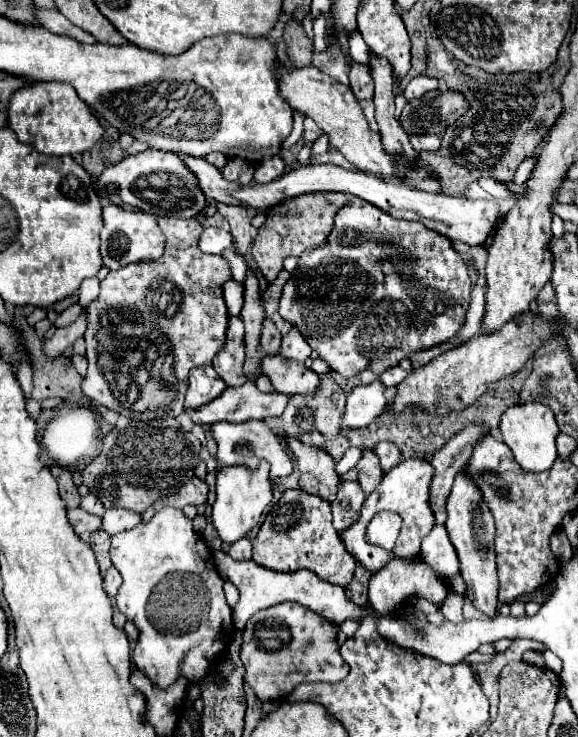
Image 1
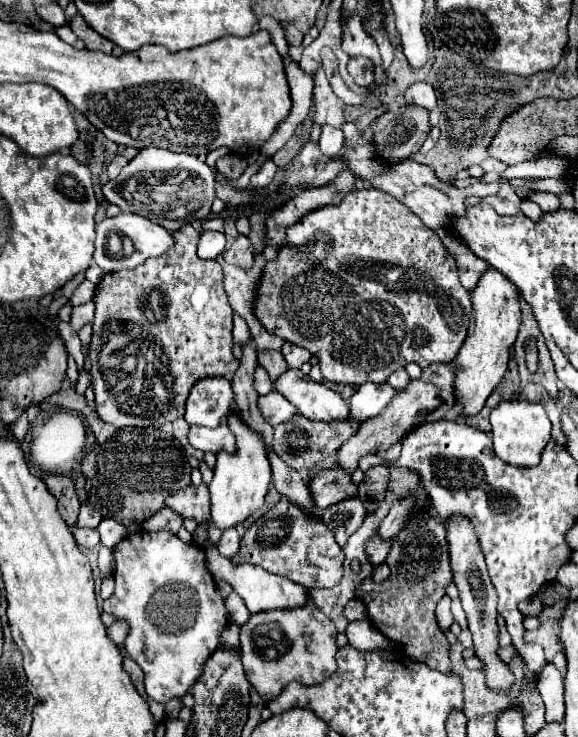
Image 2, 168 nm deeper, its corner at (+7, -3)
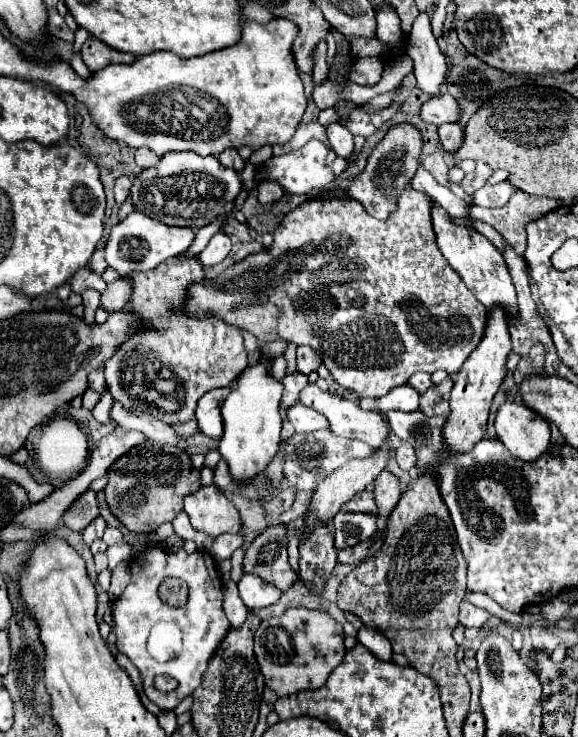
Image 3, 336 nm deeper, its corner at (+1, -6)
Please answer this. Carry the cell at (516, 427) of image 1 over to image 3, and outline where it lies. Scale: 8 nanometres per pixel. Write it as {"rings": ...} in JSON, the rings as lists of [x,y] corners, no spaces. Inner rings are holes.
{"rings":[[[519,403],[499,407],[495,431],[509,453],[521,461],[535,461],[549,447],[549,423]]]}

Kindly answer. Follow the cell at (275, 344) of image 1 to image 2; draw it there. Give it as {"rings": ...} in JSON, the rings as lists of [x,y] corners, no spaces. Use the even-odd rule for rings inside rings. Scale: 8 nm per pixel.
{"rings":[[[259,350],[257,358],[259,358],[259,366],[263,366],[269,372],[271,380],[275,380],[279,374],[287,370],[287,362],[283,360],[283,354],[279,350]]]}

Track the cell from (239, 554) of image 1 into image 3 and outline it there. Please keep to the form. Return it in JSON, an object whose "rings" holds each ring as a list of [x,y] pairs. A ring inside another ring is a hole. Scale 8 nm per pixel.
{"rings":[[[225,533],[225,535],[221,535],[221,537],[215,537],[209,553],[213,555],[213,559],[223,561],[223,559],[229,559],[231,553],[233,553],[237,547],[241,547],[241,545],[243,545],[243,537],[241,537],[239,533],[237,533],[237,535]]]}

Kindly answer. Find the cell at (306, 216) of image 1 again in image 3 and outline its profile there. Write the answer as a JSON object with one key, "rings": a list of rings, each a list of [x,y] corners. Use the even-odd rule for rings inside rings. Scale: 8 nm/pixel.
{"rings":[[[403,123],[403,125],[395,125],[387,135],[385,139],[373,149],[369,161],[367,161],[367,167],[361,175],[357,175],[349,189],[347,189],[347,195],[359,203],[363,203],[365,211],[377,219],[387,219],[395,209],[397,209],[397,199],[399,195],[405,191],[405,187],[411,183],[417,167],[419,167],[419,155],[421,155],[421,135],[419,131],[409,125],[409,123]]]}

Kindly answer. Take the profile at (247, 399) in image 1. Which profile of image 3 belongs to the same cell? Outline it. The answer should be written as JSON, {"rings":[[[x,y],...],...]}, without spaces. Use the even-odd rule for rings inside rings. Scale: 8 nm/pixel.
{"rings":[[[301,403],[293,405],[287,411],[287,421],[295,427],[297,433],[313,433],[319,429],[329,429],[329,421],[321,413],[313,411]]]}

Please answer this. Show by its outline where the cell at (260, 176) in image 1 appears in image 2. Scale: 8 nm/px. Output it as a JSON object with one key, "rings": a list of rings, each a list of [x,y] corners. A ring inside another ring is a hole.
{"rings":[[[267,160],[267,162],[259,168],[259,172],[251,176],[251,188],[257,188],[257,190],[259,190],[259,188],[265,188],[267,184],[271,184],[271,180],[275,178],[275,170],[277,170],[275,162],[273,162],[273,160]]]}

